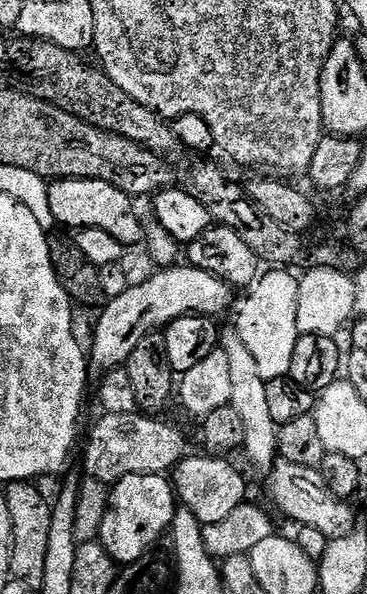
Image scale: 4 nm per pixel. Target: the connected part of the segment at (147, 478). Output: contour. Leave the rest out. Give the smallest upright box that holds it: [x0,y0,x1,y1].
[99,472,179,565]

